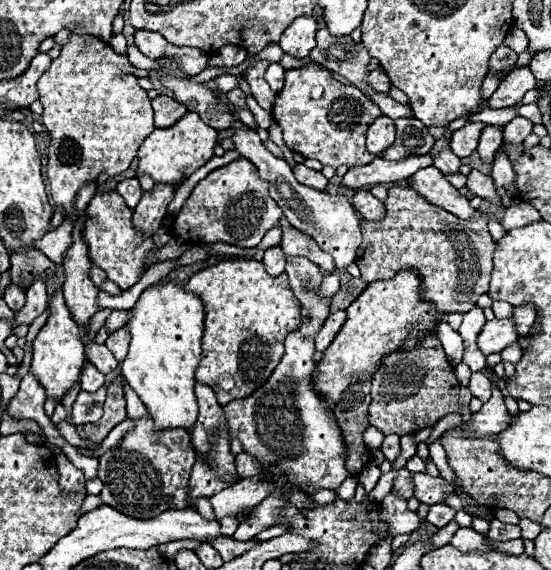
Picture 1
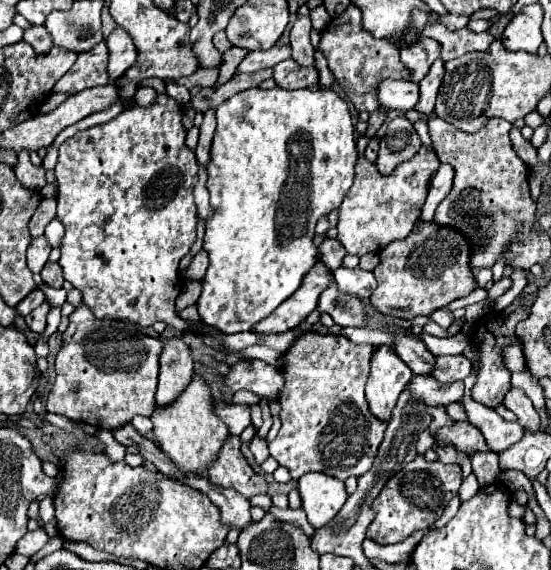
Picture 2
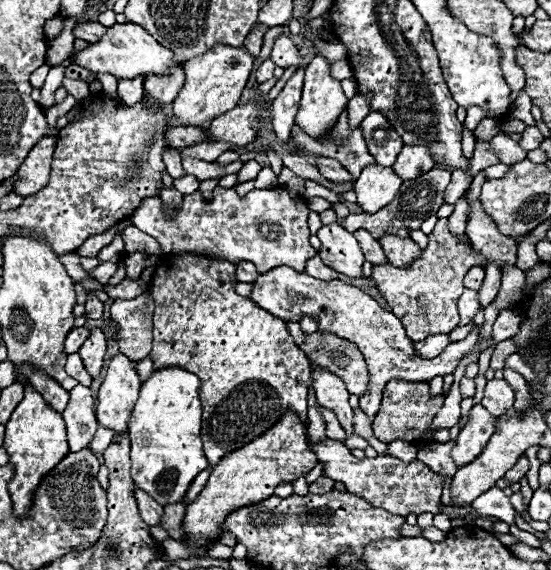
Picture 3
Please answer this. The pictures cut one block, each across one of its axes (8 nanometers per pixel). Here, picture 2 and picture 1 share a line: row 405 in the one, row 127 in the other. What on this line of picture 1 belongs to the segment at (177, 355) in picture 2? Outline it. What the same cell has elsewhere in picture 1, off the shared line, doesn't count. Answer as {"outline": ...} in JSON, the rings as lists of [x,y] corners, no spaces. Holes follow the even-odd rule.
{"outline":[[[158,96],[158,98],[154,98],[152,100],[152,108],[154,108],[156,128],[174,126],[178,122],[178,118],[184,118],[186,112],[188,112],[180,102],[176,102],[170,96]]]}

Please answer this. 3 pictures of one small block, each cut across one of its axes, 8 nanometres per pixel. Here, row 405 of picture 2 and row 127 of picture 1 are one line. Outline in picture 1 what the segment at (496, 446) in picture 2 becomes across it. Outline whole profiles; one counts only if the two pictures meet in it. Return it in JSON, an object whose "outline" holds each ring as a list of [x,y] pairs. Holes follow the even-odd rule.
{"outline":[[[482,122],[466,124],[464,128],[456,130],[450,140],[450,148],[454,150],[454,154],[458,154],[460,158],[470,156],[478,146],[478,130],[480,128],[482,128]]]}

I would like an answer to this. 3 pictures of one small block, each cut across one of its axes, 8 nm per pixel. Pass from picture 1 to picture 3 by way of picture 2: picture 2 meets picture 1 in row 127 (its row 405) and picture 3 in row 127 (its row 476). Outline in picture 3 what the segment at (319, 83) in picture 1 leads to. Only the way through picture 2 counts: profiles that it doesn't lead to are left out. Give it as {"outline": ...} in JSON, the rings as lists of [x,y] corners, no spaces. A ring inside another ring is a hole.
{"outline":[[[346,112],[340,116],[338,124],[334,126],[332,130],[332,138],[328,142],[318,142],[314,138],[310,138],[308,134],[302,132],[300,126],[292,126],[292,136],[296,140],[296,146],[312,156],[326,156],[326,158],[334,158],[338,160],[354,178],[358,178],[358,174],[366,168],[366,166],[372,166],[376,160],[370,156],[366,144],[364,144],[364,138],[362,138],[362,132],[360,128],[352,130],[352,136],[350,136],[350,130],[348,130],[348,116]]]}

